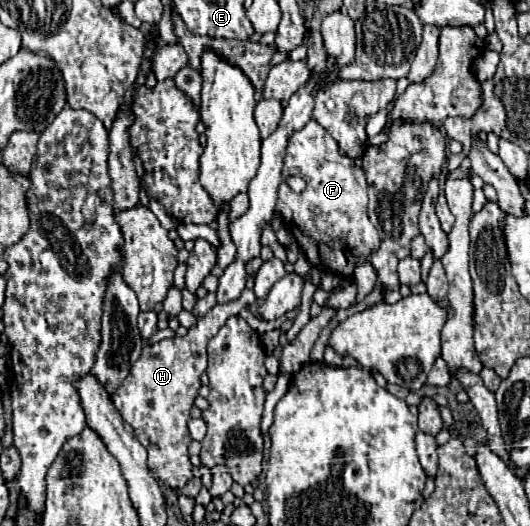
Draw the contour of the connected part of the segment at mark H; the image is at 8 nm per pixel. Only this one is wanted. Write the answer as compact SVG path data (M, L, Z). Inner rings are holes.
M245 288L245 292L237 300L229 304L215 304L193 328L189 328L187 336L173 336L157 344L145 346L141 358L131 366L129 376L121 382L121 386L111 398L121 418L133 428L137 440L147 448L147 466L153 476L163 480L173 490L181 490L187 480L193 478L193 466L187 452L187 446L191 442L191 436L187 432L187 420L201 386L199 378L207 368L207 342L219 332L227 318L237 316L255 300L257 298L253 294L253 288Z

